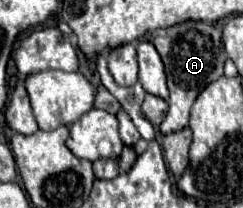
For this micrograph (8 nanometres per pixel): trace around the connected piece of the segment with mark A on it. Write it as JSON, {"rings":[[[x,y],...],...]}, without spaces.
{"rings":[[[181,22],[169,28],[159,28],[149,32],[149,42],[157,48],[165,72],[167,72],[167,86],[169,86],[169,112],[165,120],[161,122],[159,130],[161,134],[171,134],[179,132],[187,126],[189,122],[189,110],[201,92],[201,86],[207,86],[209,82],[217,80],[223,74],[223,64],[227,60],[223,40],[221,40],[221,30],[215,28],[213,24],[207,22]]]}

